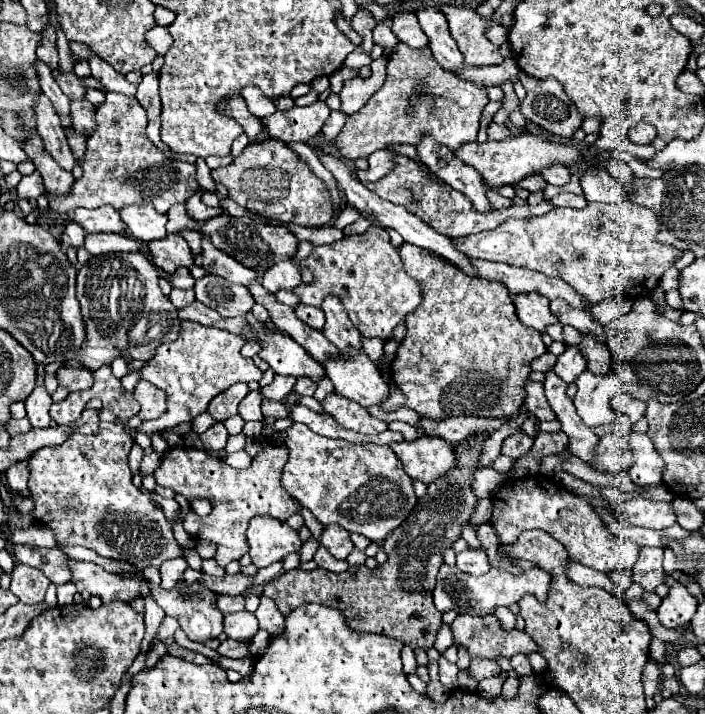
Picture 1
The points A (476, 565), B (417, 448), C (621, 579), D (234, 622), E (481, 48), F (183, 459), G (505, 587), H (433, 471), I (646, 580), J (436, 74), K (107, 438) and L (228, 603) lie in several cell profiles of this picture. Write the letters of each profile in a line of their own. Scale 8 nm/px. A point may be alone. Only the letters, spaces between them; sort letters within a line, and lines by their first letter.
A
B H
C
D
E
F
G
I
J
K
L

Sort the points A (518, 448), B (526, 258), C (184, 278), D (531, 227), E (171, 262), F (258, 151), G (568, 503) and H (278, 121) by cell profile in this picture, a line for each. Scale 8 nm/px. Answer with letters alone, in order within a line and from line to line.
A
B D
C
E
F
G
H

